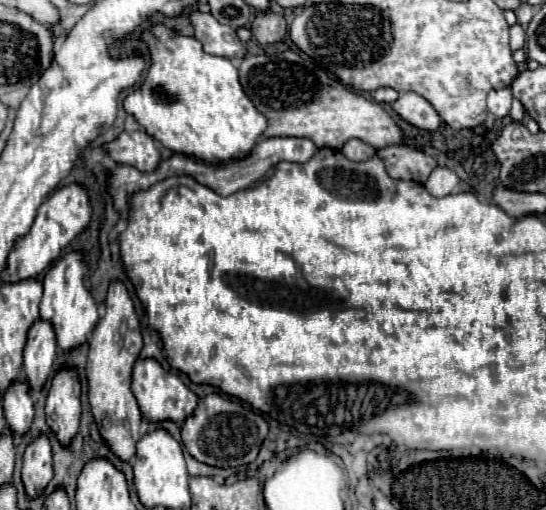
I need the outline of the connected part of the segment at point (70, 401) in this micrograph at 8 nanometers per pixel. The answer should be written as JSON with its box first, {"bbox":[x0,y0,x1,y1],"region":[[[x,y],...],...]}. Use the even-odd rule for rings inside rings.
{"bbox":[45,370,81,446],"region":[[[73,370],[55,374],[45,404],[45,420],[61,446],[69,446],[79,432],[81,386]]]}

